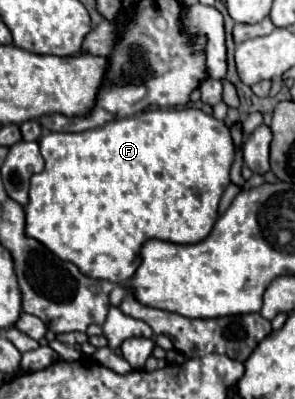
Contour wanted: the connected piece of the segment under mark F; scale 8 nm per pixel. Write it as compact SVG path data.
M189 107L182 109L158 108L145 111L141 115L117 119L117 121L107 123L101 129L89 129L83 133L47 133L45 137L41 137L39 147L41 147L41 155L45 159L45 169L43 169L43 173L31 177L29 203L25 207L25 221L27 221L25 235L43 243L61 261L75 263L83 275L87 275L91 279L105 279L111 283L127 283L135 275L135 271L141 265L141 247L149 239L161 239L161 241L171 241L171 243L199 243L199 241L203 241L209 235L213 223L217 221L217 205L219 205L219 199L221 199L225 187L229 185L229 169L231 169L233 159L235 159L235 149L233 149L233 141L231 141L227 125L223 121L213 119L211 115L207 115L199 109Z

